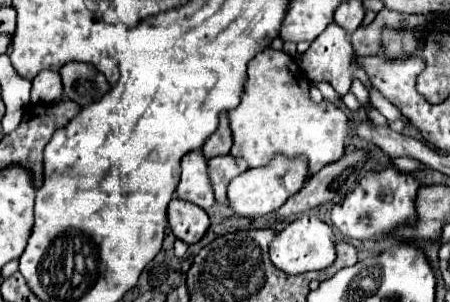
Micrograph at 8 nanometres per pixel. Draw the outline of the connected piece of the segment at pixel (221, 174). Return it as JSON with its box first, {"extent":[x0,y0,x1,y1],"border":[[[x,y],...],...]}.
{"extent":[208,156,248,204],"border":[[[216,156],[208,160],[208,176],[210,176],[210,184],[216,196],[218,204],[226,204],[226,186],[228,182],[244,172],[248,168],[248,164],[242,158],[232,158],[228,156]]]}

